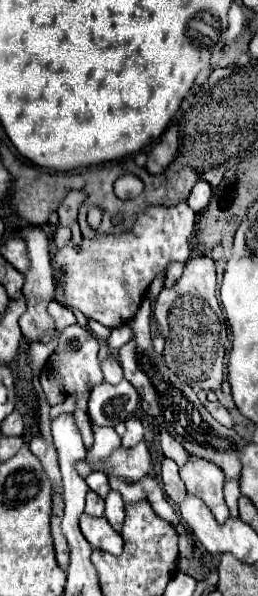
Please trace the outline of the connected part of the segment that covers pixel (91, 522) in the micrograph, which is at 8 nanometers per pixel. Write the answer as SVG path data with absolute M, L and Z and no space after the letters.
M87 513L81 515L81 531L85 539L95 549L103 549L113 555L121 555L123 551L123 537L105 521L105 517L89 517Z

